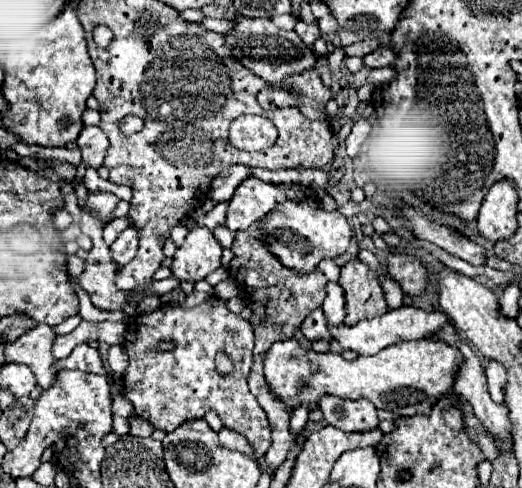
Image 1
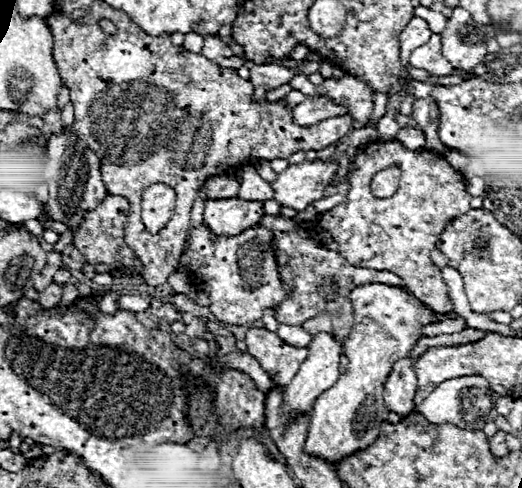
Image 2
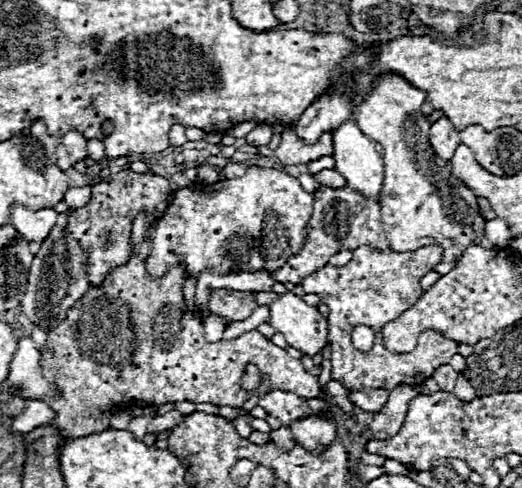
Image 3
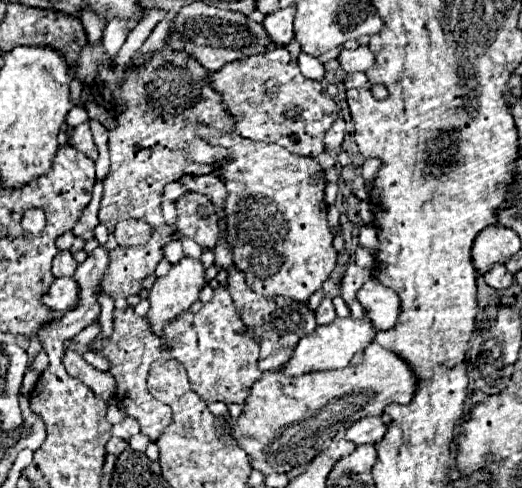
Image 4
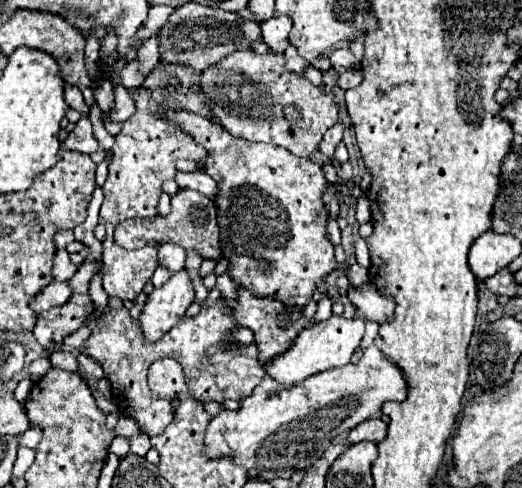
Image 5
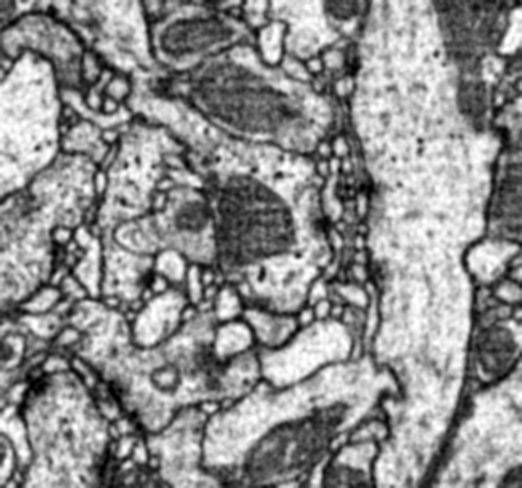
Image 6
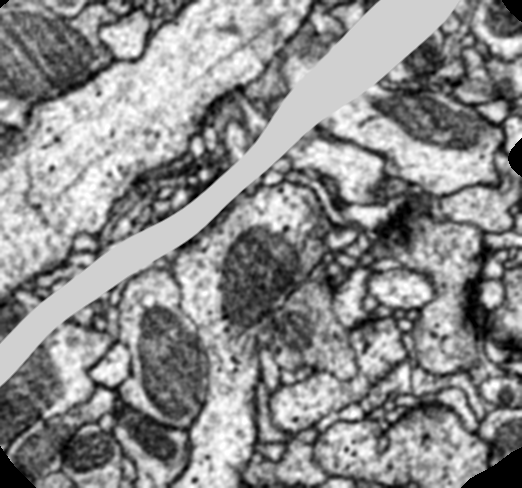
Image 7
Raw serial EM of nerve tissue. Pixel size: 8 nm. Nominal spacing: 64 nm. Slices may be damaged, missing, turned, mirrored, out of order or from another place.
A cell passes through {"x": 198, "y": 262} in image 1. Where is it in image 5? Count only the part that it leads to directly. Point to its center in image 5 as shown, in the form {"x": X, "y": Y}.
{"x": 165, "y": 308}

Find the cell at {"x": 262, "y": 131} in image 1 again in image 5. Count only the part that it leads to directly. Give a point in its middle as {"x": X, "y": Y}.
{"x": 273, "y": 225}

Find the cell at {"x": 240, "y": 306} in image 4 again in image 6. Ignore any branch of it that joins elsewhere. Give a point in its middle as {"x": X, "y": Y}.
{"x": 270, "y": 331}

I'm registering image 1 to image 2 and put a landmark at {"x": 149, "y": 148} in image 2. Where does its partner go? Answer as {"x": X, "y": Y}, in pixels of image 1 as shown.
{"x": 203, "y": 109}

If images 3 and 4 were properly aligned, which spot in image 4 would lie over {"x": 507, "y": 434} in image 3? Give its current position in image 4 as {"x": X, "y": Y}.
{"x": 67, "y": 487}

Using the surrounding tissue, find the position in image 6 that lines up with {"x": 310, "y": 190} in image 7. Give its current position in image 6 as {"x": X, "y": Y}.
{"x": 281, "y": 315}

